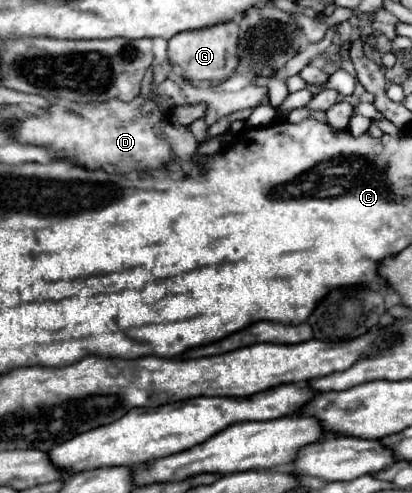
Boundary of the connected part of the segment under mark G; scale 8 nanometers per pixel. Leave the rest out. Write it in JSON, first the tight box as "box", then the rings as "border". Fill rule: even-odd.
{"box":[167,21,239,85],"border":[[[231,21],[229,25],[213,25],[213,29],[201,29],[201,31],[193,31],[193,33],[177,33],[177,37],[169,39],[167,59],[173,65],[183,69],[185,79],[189,83],[219,85],[223,79],[233,77],[233,73],[237,71],[239,57],[233,57],[233,63],[229,63],[229,73],[225,73],[225,49],[233,41],[239,41],[239,27],[235,21]]]}

